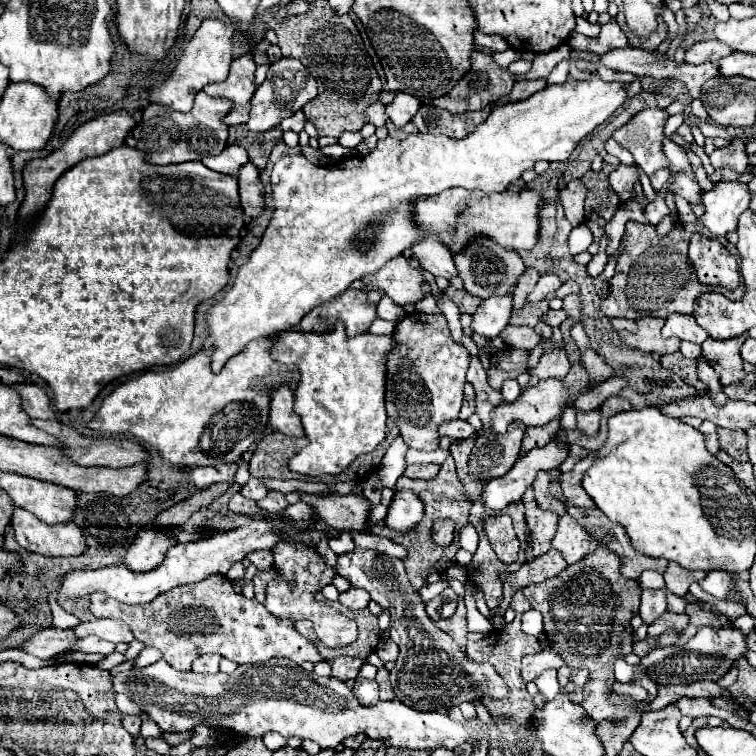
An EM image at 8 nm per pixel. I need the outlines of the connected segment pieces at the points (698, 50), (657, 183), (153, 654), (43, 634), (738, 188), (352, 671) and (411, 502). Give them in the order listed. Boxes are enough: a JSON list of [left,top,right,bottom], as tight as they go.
[[684,40,732,64],[649,168,670,191],[133,647,162,668],[18,628,76,658],[698,182,750,236],[330,656,364,682],[384,490,424,534]]

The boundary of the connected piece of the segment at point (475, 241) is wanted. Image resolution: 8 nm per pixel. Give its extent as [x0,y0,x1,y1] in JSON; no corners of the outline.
[452,236,526,300]

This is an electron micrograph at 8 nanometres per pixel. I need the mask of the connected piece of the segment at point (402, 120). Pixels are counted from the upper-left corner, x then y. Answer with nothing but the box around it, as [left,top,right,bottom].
[386,92,420,126]

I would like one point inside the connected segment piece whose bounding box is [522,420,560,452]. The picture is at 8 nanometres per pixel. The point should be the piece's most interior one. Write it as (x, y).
(535, 436)

